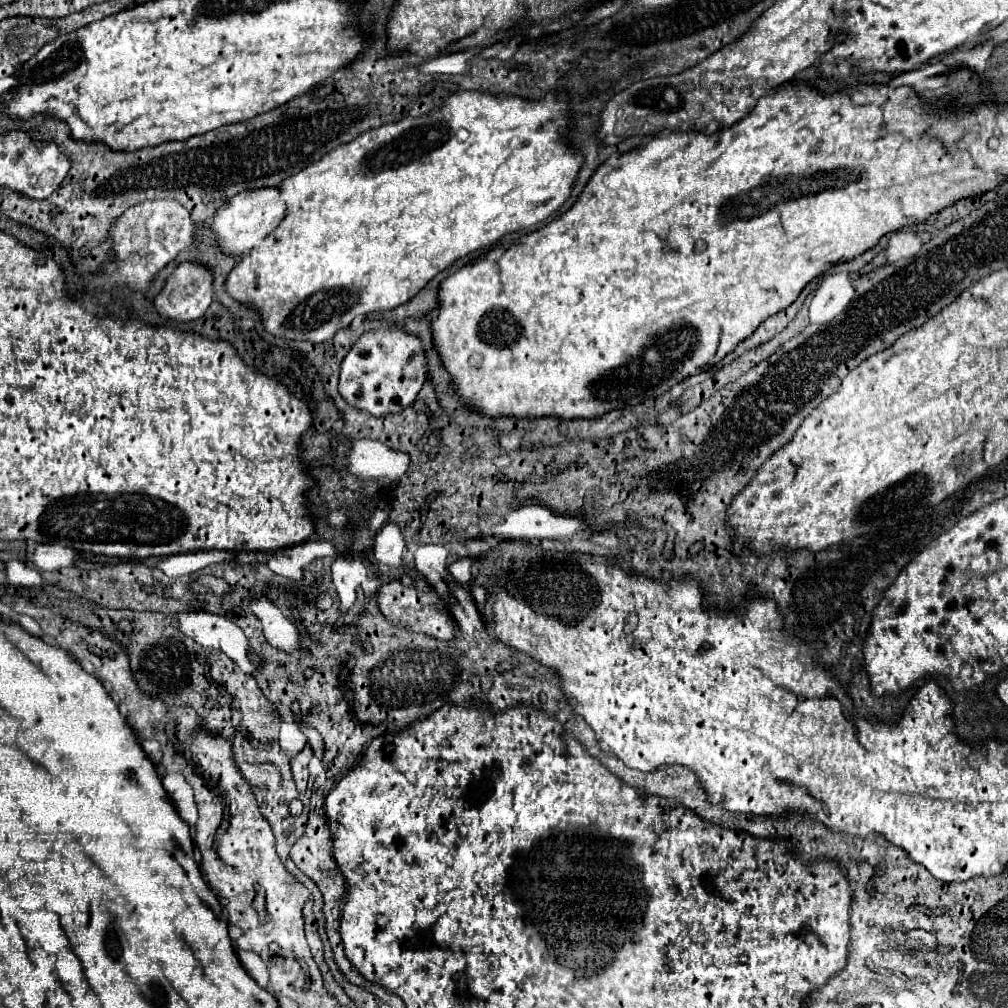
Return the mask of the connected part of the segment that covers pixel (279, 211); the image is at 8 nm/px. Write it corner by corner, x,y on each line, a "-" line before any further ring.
275,186
259,188
259,190
243,190
227,200
215,214
211,228
219,238
219,246
225,254
241,256
243,252
257,246
271,230
279,230
285,222
285,200
281,198
281,190

